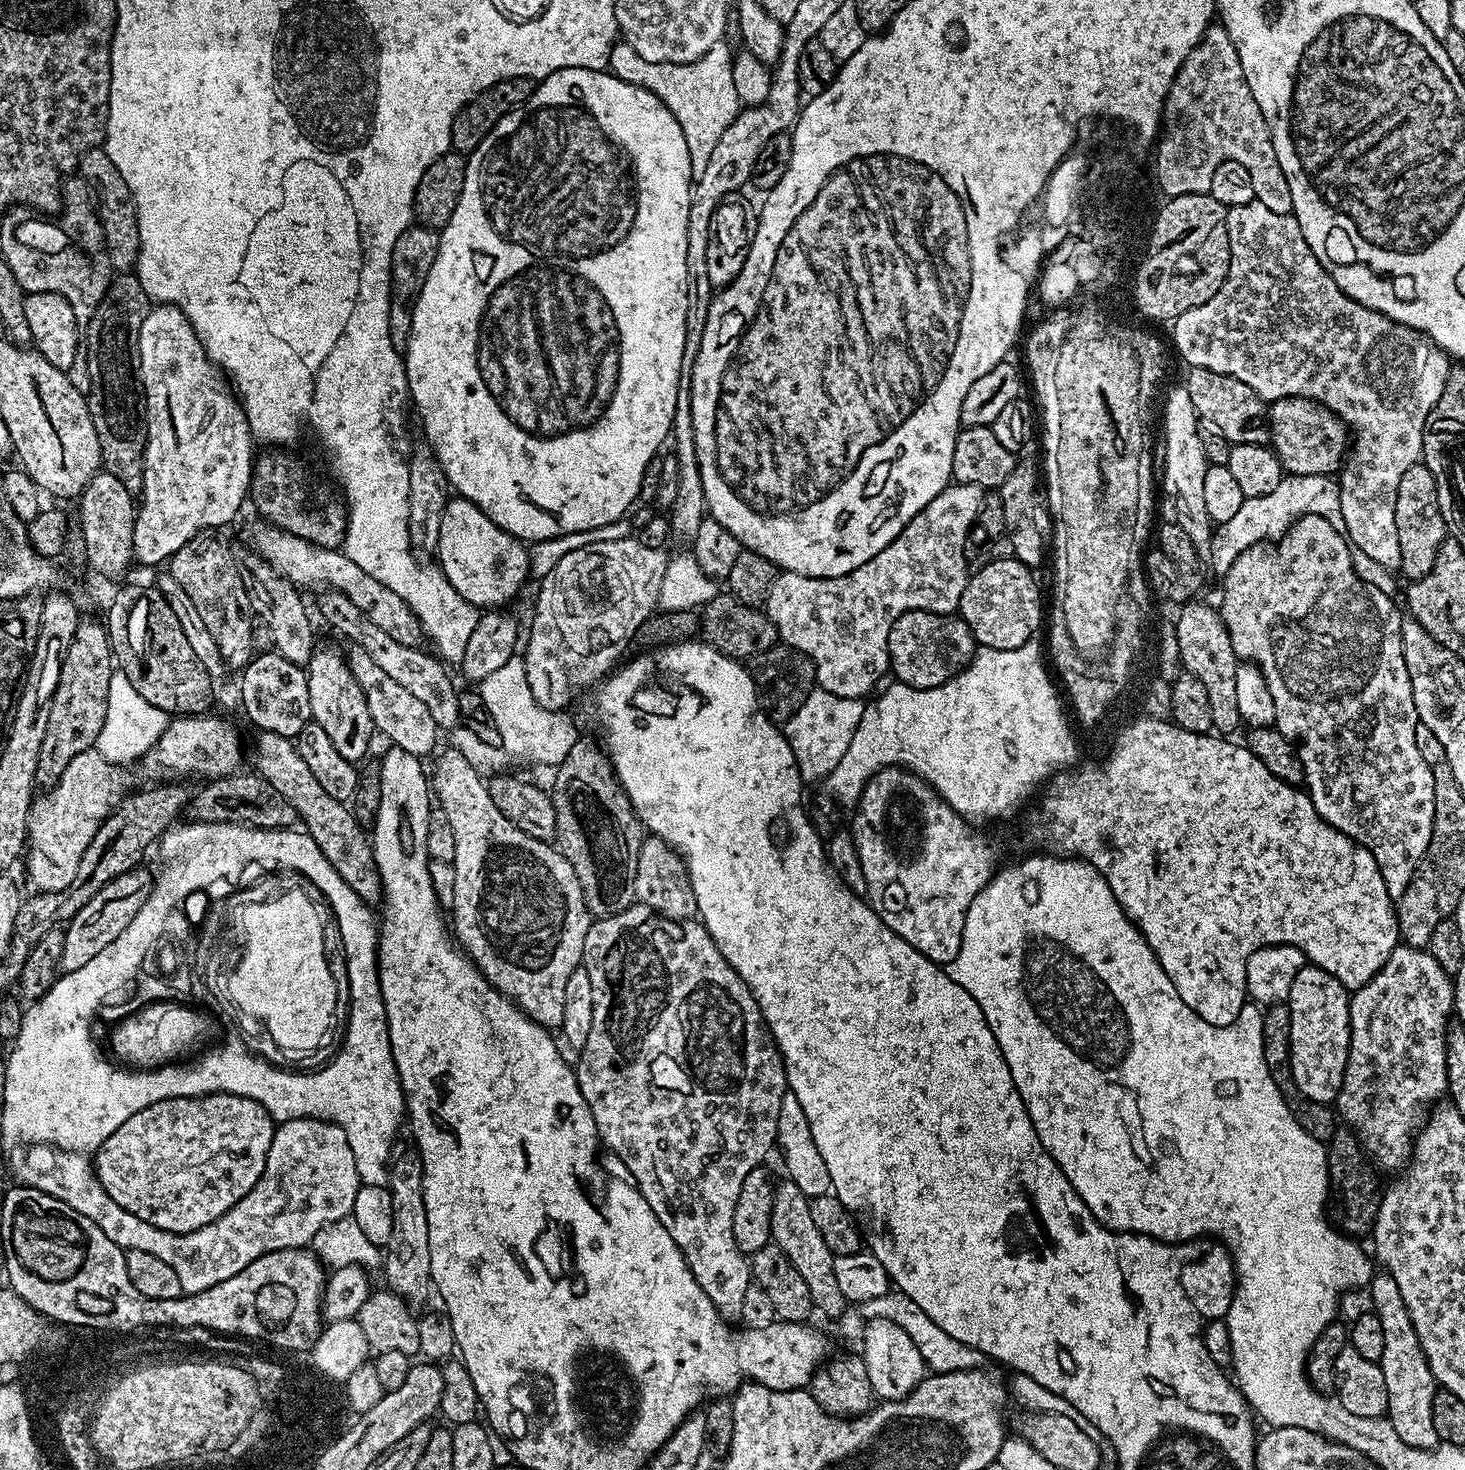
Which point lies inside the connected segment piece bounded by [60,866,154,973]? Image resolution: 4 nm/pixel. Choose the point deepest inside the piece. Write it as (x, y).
(103, 918)

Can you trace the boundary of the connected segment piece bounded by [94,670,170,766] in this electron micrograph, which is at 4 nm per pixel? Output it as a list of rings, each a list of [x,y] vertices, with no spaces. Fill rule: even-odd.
[[[113,671],[110,678],[110,694],[106,706],[106,722],[102,722],[102,730],[98,734],[94,748],[101,752],[108,763],[113,766],[128,764],[131,760],[147,757],[148,751],[158,742],[158,738],[168,729],[170,717],[168,713],[158,710],[158,706],[150,706],[134,686],[130,686],[130,678],[122,671]]]

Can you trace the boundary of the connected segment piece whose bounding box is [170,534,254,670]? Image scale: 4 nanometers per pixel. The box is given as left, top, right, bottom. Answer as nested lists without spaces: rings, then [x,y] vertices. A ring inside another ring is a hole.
[[[201,534],[190,542],[186,542],[186,546],[182,546],[182,550],[175,552],[171,558],[170,575],[174,578],[174,582],[178,582],[178,586],[182,586],[182,590],[186,590],[186,594],[190,594],[199,616],[202,617],[202,622],[206,622],[206,630],[210,630],[210,634],[214,634],[214,642],[218,642],[218,650],[222,654],[225,664],[229,669],[242,670],[254,655],[254,649],[252,649],[254,616],[249,611],[248,590],[241,565],[232,557],[231,550],[216,536],[219,535]]]

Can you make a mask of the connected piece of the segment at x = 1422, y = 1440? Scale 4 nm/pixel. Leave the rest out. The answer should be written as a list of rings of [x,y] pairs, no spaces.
[[[1373,1275],[1371,1292],[1370,1308],[1375,1312],[1378,1322],[1382,1322],[1386,1341],[1386,1347],[1382,1349],[1382,1358],[1378,1362],[1382,1370],[1382,1378],[1386,1378],[1386,1394],[1388,1395],[1386,1419],[1392,1423],[1398,1438],[1402,1438],[1406,1446],[1433,1449],[1441,1443],[1434,1430],[1434,1414],[1432,1413],[1432,1403],[1438,1385],[1426,1362],[1426,1354],[1418,1342],[1418,1334],[1414,1334],[1414,1322],[1410,1322],[1410,1310],[1406,1310],[1406,1302],[1402,1302],[1398,1284],[1390,1275]]]

